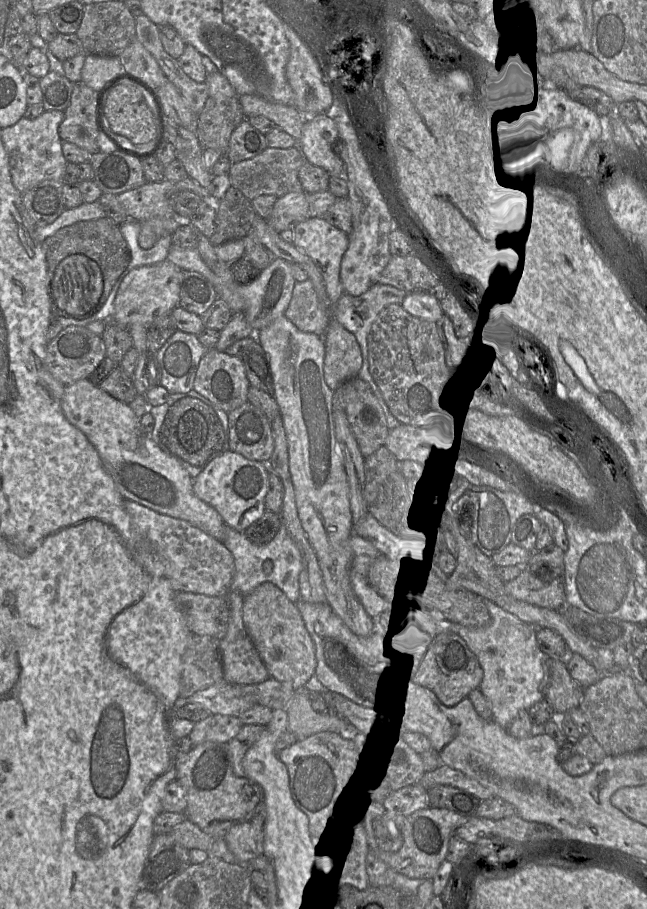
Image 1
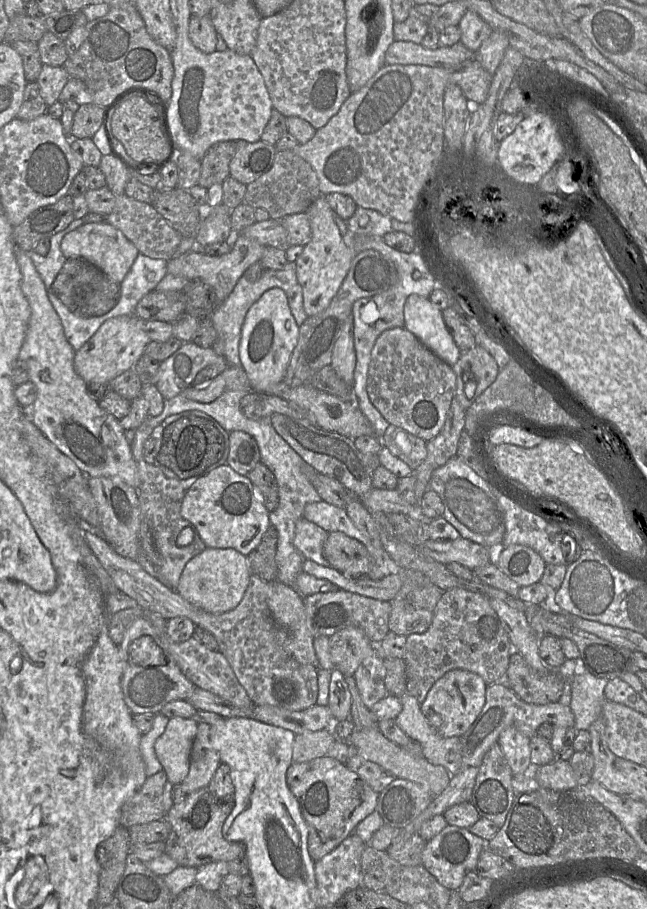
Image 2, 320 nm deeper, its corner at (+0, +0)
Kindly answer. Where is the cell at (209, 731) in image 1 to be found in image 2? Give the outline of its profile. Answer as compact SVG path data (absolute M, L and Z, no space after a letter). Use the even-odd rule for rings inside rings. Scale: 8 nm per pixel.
M198 723L197 734L190 753L190 766L186 778L179 783L185 795L208 787L221 763L218 752L210 740L211 725Z

